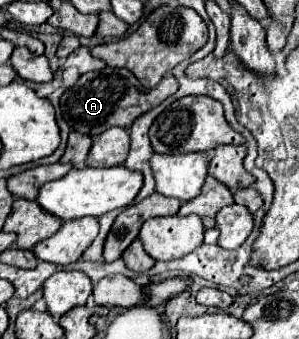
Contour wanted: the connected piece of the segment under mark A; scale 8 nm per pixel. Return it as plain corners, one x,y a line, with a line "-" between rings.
105,67
101,71
91,71
87,75
81,75
79,81
65,89
61,95
61,115
69,123
69,127
83,135
99,135
109,127
129,127
139,115
151,111
163,99
173,95
177,91
177,81
173,75
159,81
159,85
151,91
141,91
137,77
127,69
113,69

